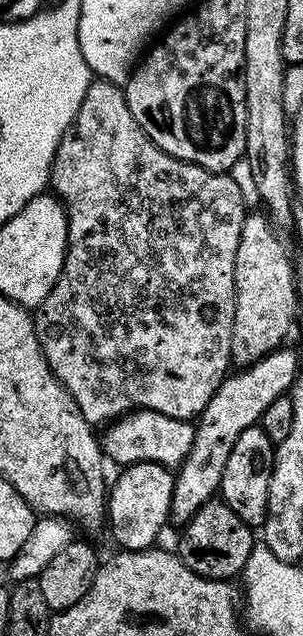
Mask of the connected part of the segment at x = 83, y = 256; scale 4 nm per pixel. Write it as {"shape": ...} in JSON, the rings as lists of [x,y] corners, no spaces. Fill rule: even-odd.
{"shape":[[[102,80],[92,81],[91,86],[85,92],[85,100],[81,100],[81,108],[77,112],[75,121],[72,122],[69,129],[63,134],[63,139],[57,144],[57,152],[55,153],[53,164],[51,165],[51,181],[49,186],[53,191],[54,197],[62,202],[63,211],[67,213],[67,251],[65,252],[65,260],[61,268],[61,276],[57,276],[57,284],[53,284],[49,296],[45,296],[43,303],[34,311],[33,317],[35,319],[35,331],[37,332],[37,344],[41,344],[41,352],[49,364],[53,376],[67,389],[69,396],[73,396],[73,400],[77,404],[81,416],[85,416],[85,420],[93,428],[110,424],[114,422],[116,418],[122,418],[123,415],[129,414],[133,410],[152,410],[153,412],[161,412],[165,416],[173,416],[174,418],[186,418],[188,420],[198,419],[199,413],[205,408],[205,404],[209,404],[209,400],[213,400],[213,394],[217,392],[218,386],[222,384],[224,378],[228,376],[233,366],[231,360],[233,312],[235,311],[235,277],[233,276],[233,264],[237,260],[237,244],[241,240],[243,221],[245,221],[249,213],[249,207],[243,203],[241,188],[237,188],[237,184],[232,180],[230,173],[206,170],[197,164],[182,162],[179,158],[174,158],[166,154],[166,152],[143,131],[141,124],[137,124],[137,120],[133,120],[133,112],[129,112],[126,93],[124,93],[116,83]]]}

